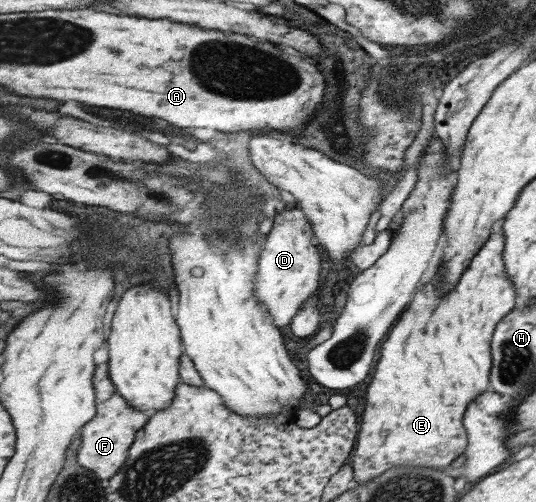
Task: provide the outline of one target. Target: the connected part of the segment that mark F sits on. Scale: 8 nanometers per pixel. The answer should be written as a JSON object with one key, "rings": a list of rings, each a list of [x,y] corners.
{"rings":[[[108,362],[99,364],[99,369],[95,373],[95,391],[97,391],[98,412],[94,419],[82,429],[83,443],[79,450],[78,462],[83,467],[95,471],[101,480],[107,482],[119,473],[123,465],[126,465],[131,446],[138,432],[149,423],[151,413],[139,411],[127,403],[127,399],[111,383]]]}

